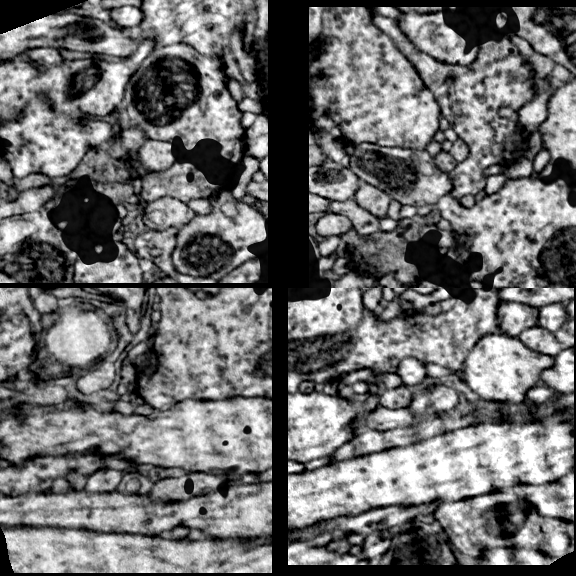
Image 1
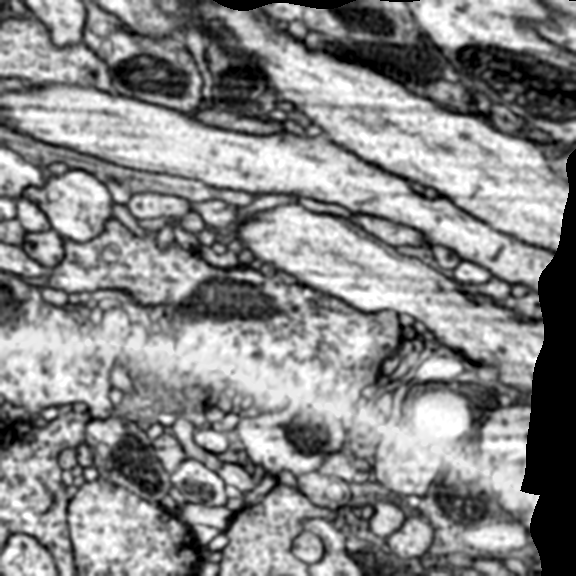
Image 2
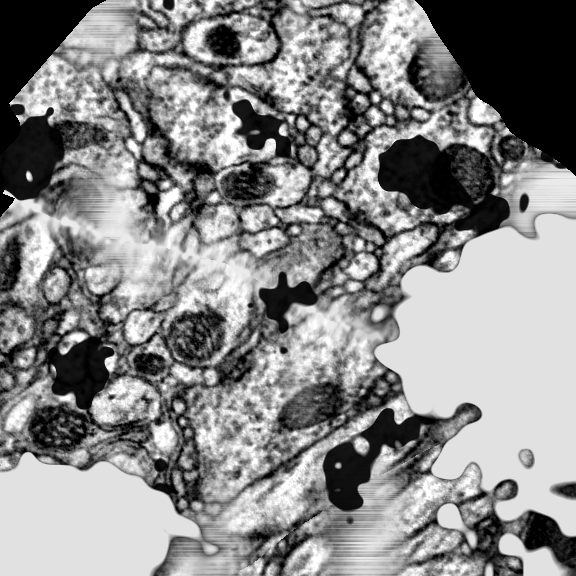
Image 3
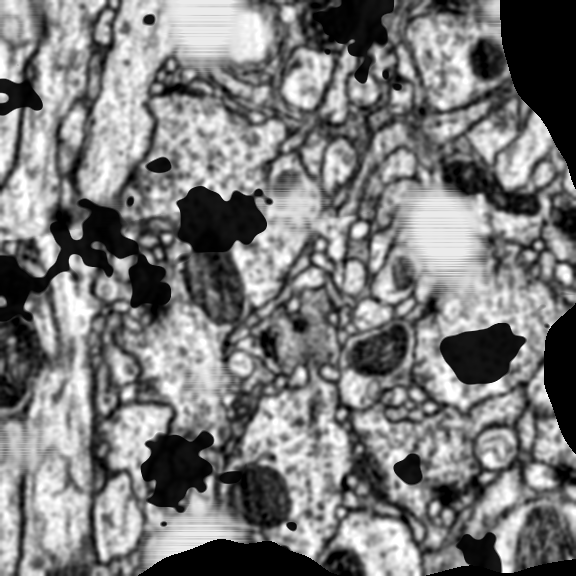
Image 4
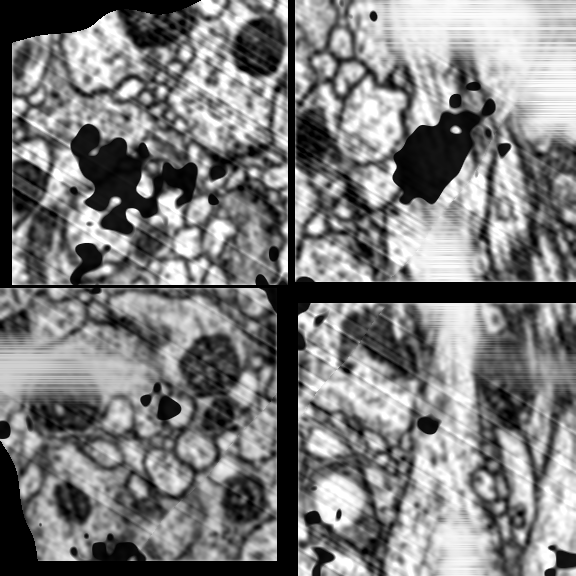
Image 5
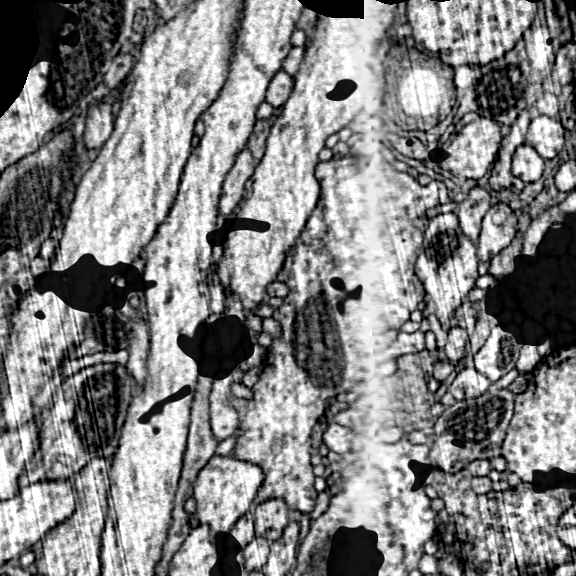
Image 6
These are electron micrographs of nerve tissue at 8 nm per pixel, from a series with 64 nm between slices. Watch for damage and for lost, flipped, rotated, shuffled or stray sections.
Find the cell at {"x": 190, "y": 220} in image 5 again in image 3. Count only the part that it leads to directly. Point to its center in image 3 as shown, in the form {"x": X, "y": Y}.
{"x": 299, "y": 212}

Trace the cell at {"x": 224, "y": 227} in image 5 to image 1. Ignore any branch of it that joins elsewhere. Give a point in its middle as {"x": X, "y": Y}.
{"x": 362, "y": 220}

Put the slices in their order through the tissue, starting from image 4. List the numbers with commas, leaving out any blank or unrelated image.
4, 6, 2, 1, 3, 5

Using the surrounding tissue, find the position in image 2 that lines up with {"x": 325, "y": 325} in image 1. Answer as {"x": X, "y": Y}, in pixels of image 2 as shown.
{"x": 225, "y": 323}

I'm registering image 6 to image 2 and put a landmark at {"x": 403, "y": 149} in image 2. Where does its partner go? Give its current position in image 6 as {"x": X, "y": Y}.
{"x": 157, "y": 160}

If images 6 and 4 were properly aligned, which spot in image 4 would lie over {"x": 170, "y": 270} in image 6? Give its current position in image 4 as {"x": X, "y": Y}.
{"x": 20, "y": 219}

